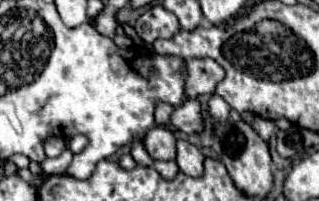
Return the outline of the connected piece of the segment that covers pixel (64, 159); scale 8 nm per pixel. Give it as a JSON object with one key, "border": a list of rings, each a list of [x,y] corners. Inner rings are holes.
{"border":[[[66,149],[66,151],[62,151],[62,155],[58,155],[54,159],[44,159],[40,163],[40,167],[46,175],[62,175],[68,169],[70,161],[72,161],[72,151]]]}

